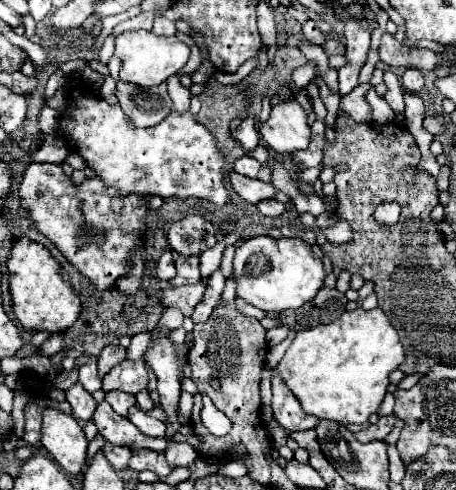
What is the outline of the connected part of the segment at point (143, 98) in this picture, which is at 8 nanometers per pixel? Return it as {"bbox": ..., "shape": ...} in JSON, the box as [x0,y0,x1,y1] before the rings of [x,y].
{"bbox":[108,57,172,127],"shape":[[[112,57],[108,63],[110,75],[116,81],[116,97],[120,107],[124,109],[126,117],[134,121],[138,127],[152,127],[160,123],[170,111],[172,101],[166,91],[166,83],[158,87],[138,87],[134,83],[126,83],[118,77],[120,71],[120,59]]]}

